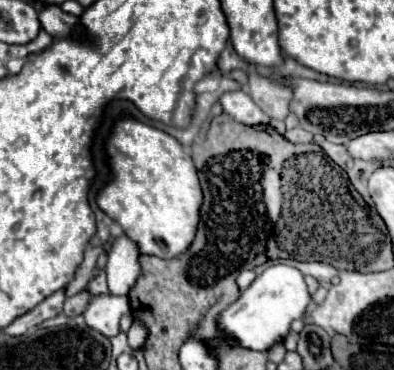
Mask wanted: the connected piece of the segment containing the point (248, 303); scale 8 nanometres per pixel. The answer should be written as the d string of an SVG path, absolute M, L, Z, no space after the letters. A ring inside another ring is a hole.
M271 265L257 275L257 279L241 293L241 297L219 315L219 329L225 337L231 337L241 347L265 351L273 343L279 343L287 337L291 321L301 319L309 303L311 295L307 291L303 273L291 265Z

